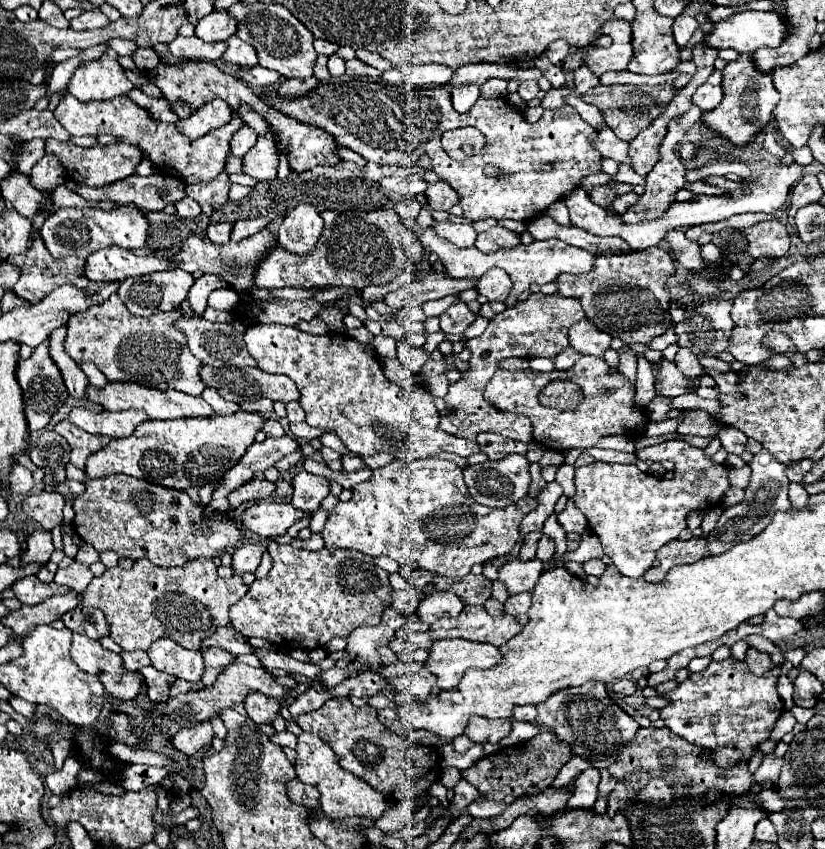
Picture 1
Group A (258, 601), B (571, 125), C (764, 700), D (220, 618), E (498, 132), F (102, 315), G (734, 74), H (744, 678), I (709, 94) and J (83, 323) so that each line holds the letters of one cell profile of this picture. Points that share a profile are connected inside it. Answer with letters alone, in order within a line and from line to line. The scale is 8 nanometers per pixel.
A
B E
C H
D
F J
G
I

